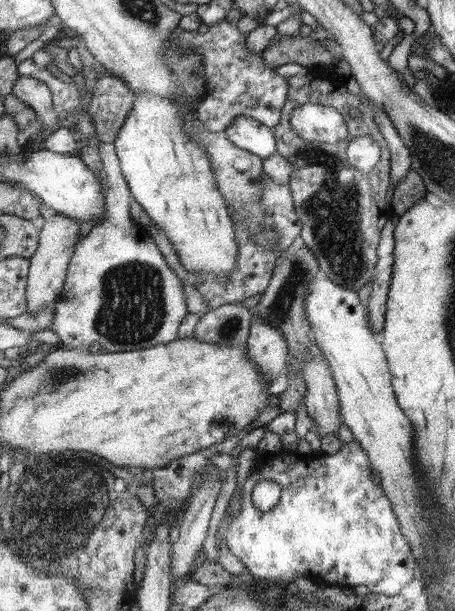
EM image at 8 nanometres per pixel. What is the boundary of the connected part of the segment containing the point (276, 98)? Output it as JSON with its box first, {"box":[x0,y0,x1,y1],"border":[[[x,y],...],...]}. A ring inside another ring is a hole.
{"box":[170,19,289,132],"border":[[[226,19],[209,28],[185,31],[179,26],[172,31],[170,45],[188,47],[202,57],[206,95],[197,105],[197,117],[205,128],[225,132],[235,119],[249,117],[266,127],[279,126],[280,115],[288,102],[289,79],[276,76],[277,67],[267,67],[262,55],[249,53],[246,37]]]}

